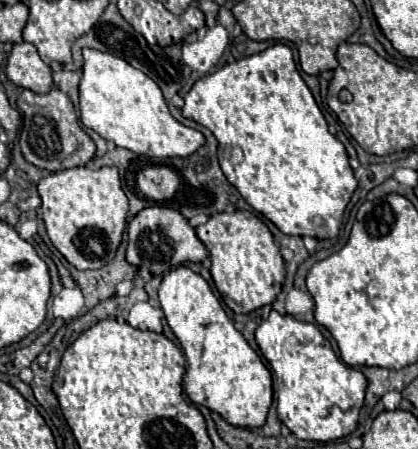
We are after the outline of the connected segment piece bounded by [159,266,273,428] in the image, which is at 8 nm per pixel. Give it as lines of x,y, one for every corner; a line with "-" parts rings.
187,266
171,270
161,282
159,302
187,360
183,390
189,400
217,412
235,428
261,428
273,402
271,372
245,342
243,334
235,330
203,276

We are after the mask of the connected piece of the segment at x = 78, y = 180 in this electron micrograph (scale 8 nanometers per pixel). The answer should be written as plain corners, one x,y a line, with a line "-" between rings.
67,168
41,178
37,192
43,202
41,212
47,236
71,266
77,270
95,270
113,260
121,244
129,208
117,168

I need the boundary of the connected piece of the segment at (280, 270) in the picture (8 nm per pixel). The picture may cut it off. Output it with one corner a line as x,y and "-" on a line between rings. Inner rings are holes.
247,210
221,212
209,216
209,220
197,226
195,232
209,250
209,272
215,288
235,314
247,314
271,304
277,298
285,280
285,264
269,228
261,218

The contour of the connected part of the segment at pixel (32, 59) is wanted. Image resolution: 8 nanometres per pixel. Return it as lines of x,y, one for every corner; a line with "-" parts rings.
15,44
7,58
5,72
13,84
27,88
31,92
45,94
53,88
51,68
39,58
37,48
33,44

